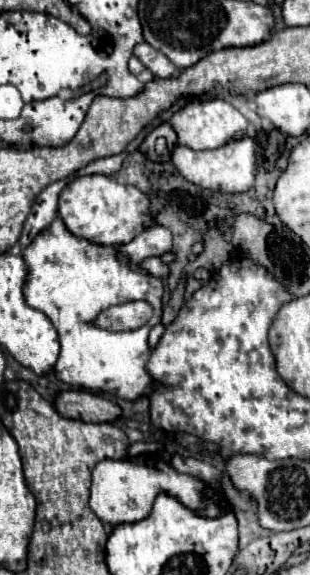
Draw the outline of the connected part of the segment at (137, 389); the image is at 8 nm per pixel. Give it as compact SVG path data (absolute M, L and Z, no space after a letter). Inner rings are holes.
M54 219L48 229L38 233L22 251L30 279L26 279L24 299L30 307L46 313L60 337L60 355L56 361L56 377L74 387L90 391L108 391L116 397L136 401L150 395L154 379L146 371L150 357L148 333L160 323L164 283L154 275L136 271L146 257L162 255L172 249L172 233L156 225L142 231L124 245L96 245L84 237L72 235L62 219ZM132 299L144 299L154 307L152 319L134 331L106 331L92 327L96 315L112 305Z

